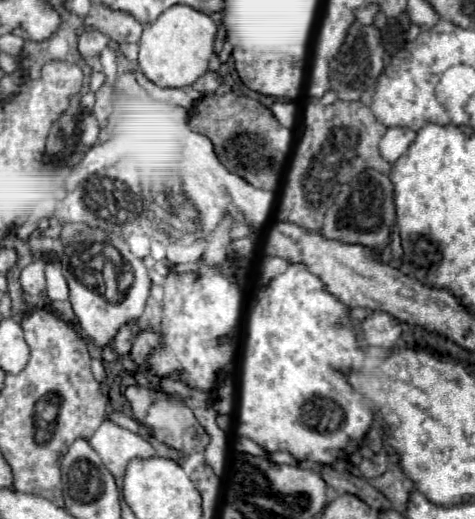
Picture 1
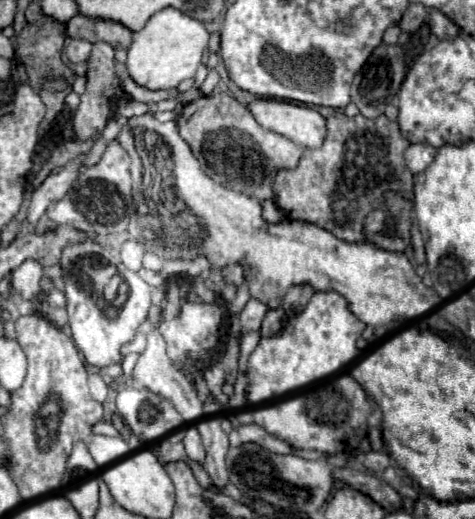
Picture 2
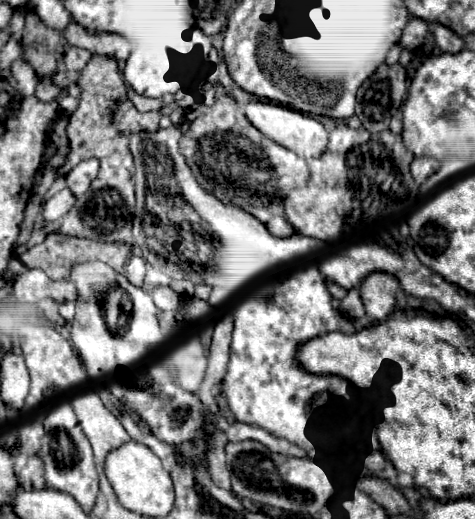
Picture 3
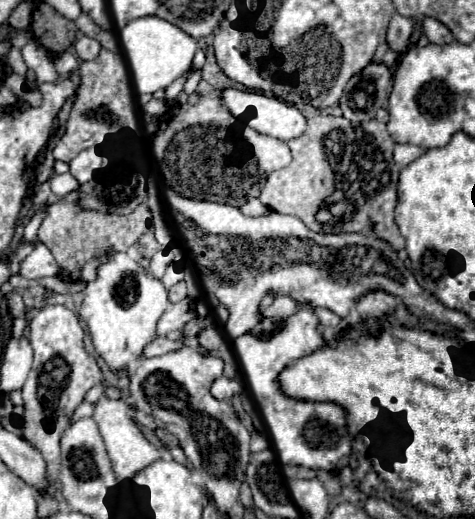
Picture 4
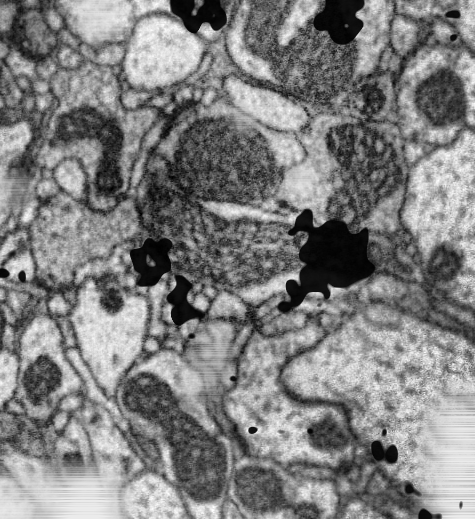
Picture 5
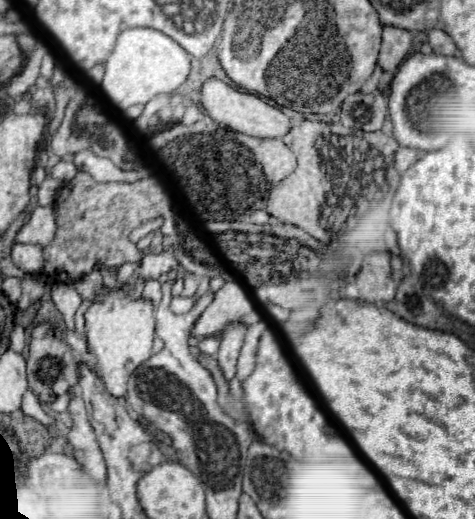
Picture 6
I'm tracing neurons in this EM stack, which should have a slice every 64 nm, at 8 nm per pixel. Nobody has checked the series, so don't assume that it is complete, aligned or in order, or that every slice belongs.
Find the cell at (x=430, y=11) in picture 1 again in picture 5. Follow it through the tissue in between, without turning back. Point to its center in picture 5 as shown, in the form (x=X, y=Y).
(x=442, y=31)

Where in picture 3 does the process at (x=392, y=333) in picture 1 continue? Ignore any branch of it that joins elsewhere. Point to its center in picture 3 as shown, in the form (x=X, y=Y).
(x=380, y=293)

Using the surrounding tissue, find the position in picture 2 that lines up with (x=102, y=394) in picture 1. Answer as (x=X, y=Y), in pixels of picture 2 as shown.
(x=98, y=405)

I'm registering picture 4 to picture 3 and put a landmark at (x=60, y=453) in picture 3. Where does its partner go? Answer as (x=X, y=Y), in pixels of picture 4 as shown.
(x=78, y=472)

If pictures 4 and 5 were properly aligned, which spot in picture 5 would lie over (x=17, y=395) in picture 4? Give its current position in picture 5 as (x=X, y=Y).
(x=8, y=399)

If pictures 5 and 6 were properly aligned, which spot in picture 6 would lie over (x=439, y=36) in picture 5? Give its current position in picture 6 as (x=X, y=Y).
(x=433, y=40)

